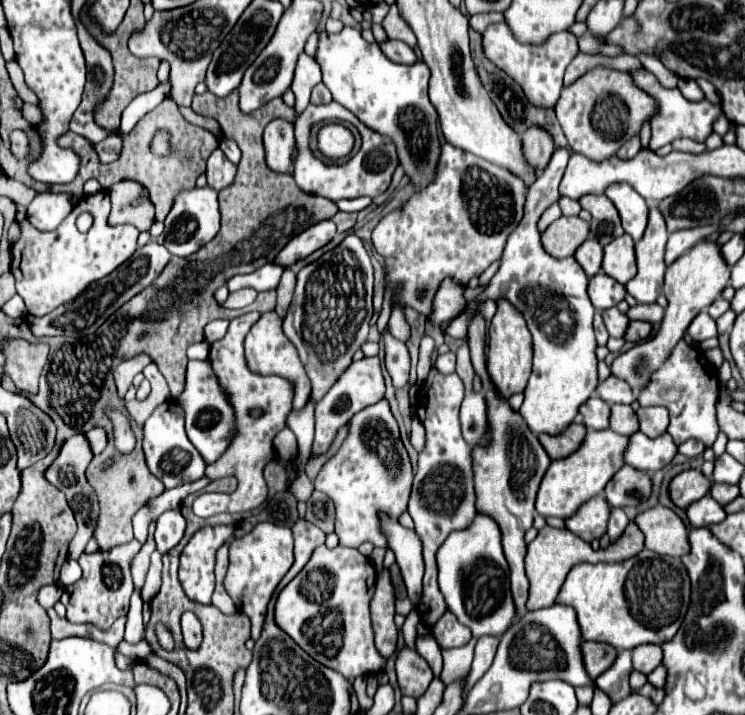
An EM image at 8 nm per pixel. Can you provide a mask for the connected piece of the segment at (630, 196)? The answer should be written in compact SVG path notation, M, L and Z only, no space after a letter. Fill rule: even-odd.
M628 184L610 186L606 190L606 196L618 208L620 218L622 218L622 228L626 230L626 234L630 234L634 242L638 242L644 236L644 230L648 224L650 208L646 200L638 192L634 192L634 188L630 188Z

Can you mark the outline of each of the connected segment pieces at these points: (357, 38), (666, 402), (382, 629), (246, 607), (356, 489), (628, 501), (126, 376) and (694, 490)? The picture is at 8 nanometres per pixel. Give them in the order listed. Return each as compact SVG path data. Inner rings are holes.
M350 26L340 34L322 32L316 60L322 68L322 82L330 90L332 100L350 110L368 128L394 142L398 162L404 168L408 182L416 190L432 184L440 158L440 138L438 112L428 98L428 66L422 60L412 66L394 64L376 42L366 42L360 30Z
M680 340L668 358L664 360L662 368L658 372L650 374L648 384L640 390L638 402L642 406L666 406L670 412L670 426L668 434L674 438L676 444L682 444L690 438L696 438L704 442L706 446L712 446L718 434L718 418L716 418L716 402L718 402L720 386L718 386L718 372L712 364L708 364L708 358L704 352L696 346L686 344Z
M382 568L375 585L374 598L370 602L374 642L382 656L392 656L398 648L398 628L394 626L394 600L396 596L390 580L390 570Z
M270 521L257 524L250 534L246 534L244 538L236 538L230 544L230 568L228 568L224 586L230 598L234 600L236 608L250 618L252 640L258 640L266 620L268 602L278 582L284 578L284 574L290 570L294 562L293 548L291 528Z
M386 398L378 400L376 404L360 410L348 424L348 436L342 448L322 466L318 478L314 480L314 488L328 494L336 506L336 536L340 538L342 546L358 548L362 542L372 542L374 546L388 546L388 538L382 532L380 512L384 512L390 520L398 522L400 514L408 510L408 500L412 492L414 472L410 466L408 452L400 440L400 430L394 414L390 412L390 404Z
M624 466L606 486L606 500L610 506L636 506L652 494L652 478L648 472Z
M138 356L132 358L132 360L122 362L122 364L116 368L114 380L116 380L116 386L118 386L118 396L120 396L120 398L124 398L124 394L126 394L126 390L130 388L132 378L134 378L136 372L138 372Z
M686 470L686 472L680 472L670 482L670 498L676 506L686 508L692 502L710 494L710 488L712 488L712 482L700 470Z

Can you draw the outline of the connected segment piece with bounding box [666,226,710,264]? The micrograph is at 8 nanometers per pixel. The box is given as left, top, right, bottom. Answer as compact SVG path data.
M696 226L696 228L686 228L686 230L676 230L670 234L668 244L666 244L666 262L674 262L680 254L690 250L698 238L704 238L710 234L710 226Z

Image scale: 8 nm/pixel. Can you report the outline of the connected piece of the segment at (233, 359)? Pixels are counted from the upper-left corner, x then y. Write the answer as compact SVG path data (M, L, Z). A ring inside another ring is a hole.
M244 314L230 322L228 334L222 340L216 340L210 346L210 362L214 372L220 376L220 384L226 386L230 400L236 410L238 420L238 432L234 438L234 444L222 454L214 464L206 466L206 478L218 480L226 476L238 478L238 488L232 494L216 494L218 498L198 498L194 502L194 512L202 518L208 518L212 514L220 512L246 512L258 508L268 494L262 470L264 466L274 458L274 436L286 428L286 418L292 410L292 384L280 376L258 376L252 374L244 360L244 336L252 328L252 324L258 320L260 314ZM252 410L262 410L260 416L252 416Z

